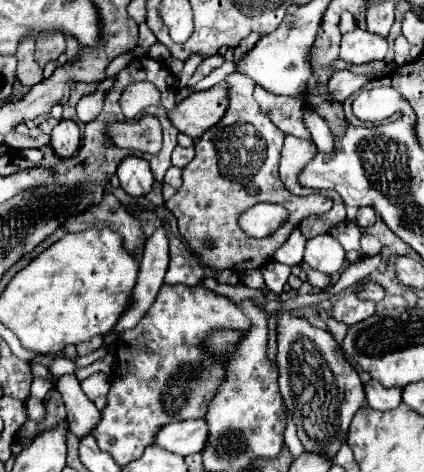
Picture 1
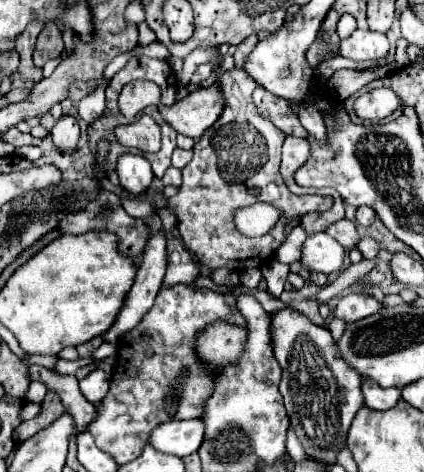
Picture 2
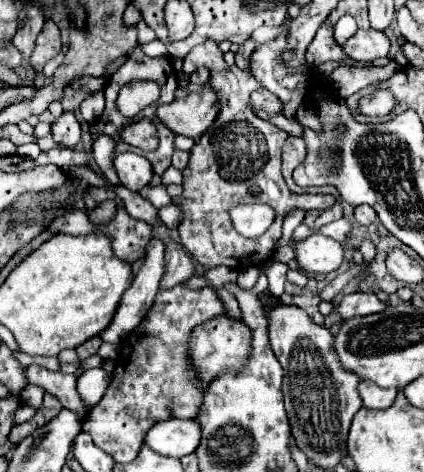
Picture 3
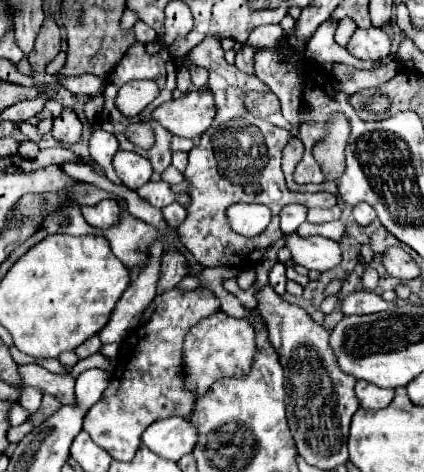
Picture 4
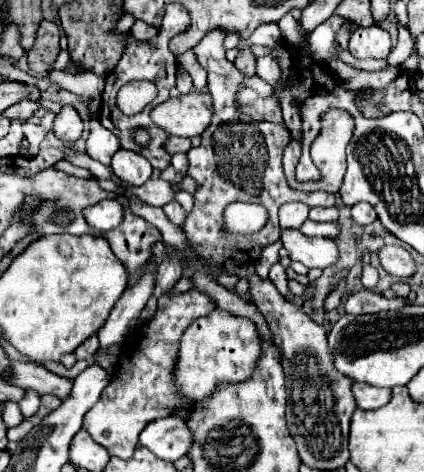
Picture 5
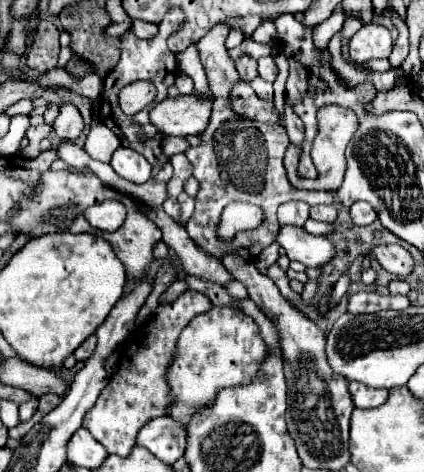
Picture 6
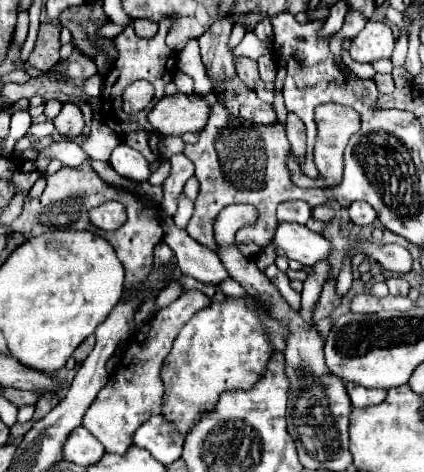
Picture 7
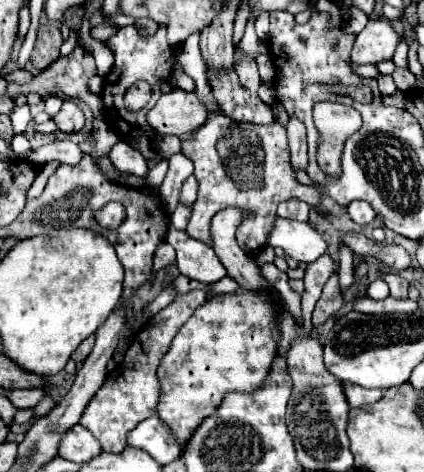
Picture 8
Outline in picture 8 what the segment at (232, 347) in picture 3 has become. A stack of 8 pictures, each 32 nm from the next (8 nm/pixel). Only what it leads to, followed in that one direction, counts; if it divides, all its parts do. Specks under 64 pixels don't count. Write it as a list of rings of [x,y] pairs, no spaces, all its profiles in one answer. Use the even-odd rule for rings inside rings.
[[[240,288],[236,294],[210,298],[180,328],[158,368],[162,384],[158,416],[172,428],[182,446],[200,422],[220,406],[224,394],[252,392],[264,382],[276,356],[276,316],[278,304],[270,294]]]

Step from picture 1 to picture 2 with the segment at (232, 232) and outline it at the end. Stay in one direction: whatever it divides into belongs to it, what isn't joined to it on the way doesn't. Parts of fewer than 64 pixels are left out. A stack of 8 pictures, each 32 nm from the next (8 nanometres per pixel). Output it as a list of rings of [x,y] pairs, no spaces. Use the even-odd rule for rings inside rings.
[[[234,68],[218,82],[224,92],[226,108],[220,120],[204,132],[194,144],[194,158],[182,170],[184,182],[176,196],[168,200],[168,208],[178,216],[178,232],[184,246],[196,256],[202,266],[210,270],[228,268],[244,272],[248,268],[260,268],[266,264],[274,250],[284,242],[286,224],[306,216],[308,212],[326,212],[332,208],[330,196],[296,196],[292,194],[280,176],[280,148],[286,134],[272,122],[258,114],[252,100],[252,92],[258,86],[246,72]],[[268,202],[278,206],[284,214],[282,220],[262,238],[242,236],[234,224],[234,212],[238,208]]]

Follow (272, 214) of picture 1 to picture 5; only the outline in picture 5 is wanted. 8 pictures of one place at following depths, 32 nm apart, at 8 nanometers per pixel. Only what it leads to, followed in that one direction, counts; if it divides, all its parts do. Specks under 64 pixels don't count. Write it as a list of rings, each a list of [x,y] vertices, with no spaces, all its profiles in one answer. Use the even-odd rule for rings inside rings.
[[[234,202],[226,208],[224,220],[226,220],[226,232],[229,234],[253,234],[267,223],[268,210],[258,204]]]

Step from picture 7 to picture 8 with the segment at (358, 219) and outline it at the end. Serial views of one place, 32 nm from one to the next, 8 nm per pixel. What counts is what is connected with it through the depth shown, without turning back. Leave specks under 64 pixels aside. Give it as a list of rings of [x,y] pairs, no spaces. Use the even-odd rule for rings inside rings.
[[[358,200],[348,206],[348,214],[360,226],[368,226],[376,218],[376,212],[370,208],[370,204],[368,202],[358,202]]]

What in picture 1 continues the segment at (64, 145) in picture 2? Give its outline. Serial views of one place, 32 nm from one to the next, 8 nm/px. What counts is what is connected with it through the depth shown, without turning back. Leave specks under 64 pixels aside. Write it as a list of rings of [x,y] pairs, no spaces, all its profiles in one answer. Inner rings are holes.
[[[60,120],[52,130],[52,148],[58,158],[72,158],[80,148],[80,130],[74,120]]]

